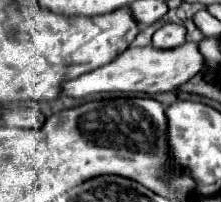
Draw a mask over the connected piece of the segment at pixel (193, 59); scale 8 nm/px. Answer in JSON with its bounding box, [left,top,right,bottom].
[63,42,205,98]

